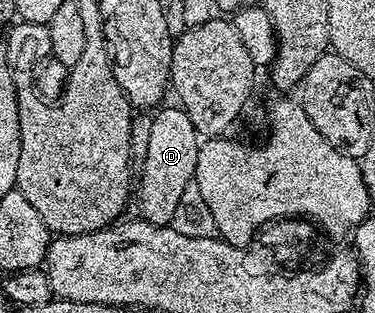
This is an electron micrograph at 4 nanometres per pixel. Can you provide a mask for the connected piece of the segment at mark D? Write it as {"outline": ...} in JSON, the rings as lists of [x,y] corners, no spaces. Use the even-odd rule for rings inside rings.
{"outline":[[[163,105],[154,112],[151,128],[147,131],[147,148],[143,151],[143,172],[137,175],[137,199],[142,222],[166,227],[173,221],[173,213],[188,182],[194,180],[197,153],[201,136],[193,129],[193,121],[182,107]]]}

